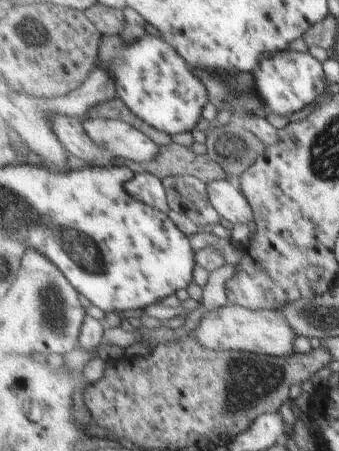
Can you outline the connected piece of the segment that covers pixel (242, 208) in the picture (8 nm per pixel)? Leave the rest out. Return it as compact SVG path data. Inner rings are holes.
M219 180L209 185L213 205L222 217L234 224L256 222L255 210L247 196L242 195L241 186L233 180Z

